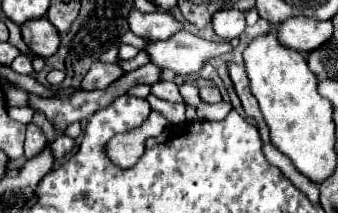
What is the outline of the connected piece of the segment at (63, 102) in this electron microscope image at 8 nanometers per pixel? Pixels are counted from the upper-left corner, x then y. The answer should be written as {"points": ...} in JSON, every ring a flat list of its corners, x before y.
{"points":[[148,63,136,71,130,71,130,73,124,73,116,83,112,83,110,87,102,89,102,91,76,91,74,95,68,95,68,97,50,97,50,99,44,99,44,97,38,97,38,95,30,95,30,105,34,109,40,109,46,119,56,127,58,135,62,135,66,131,68,125,76,123,76,121,84,121,88,119,90,115,94,115,98,109,104,109,108,105,112,105,112,101,120,95,124,95,130,87,134,87,136,83,146,83,146,85,154,85,156,81,160,79,160,69,154,65,154,63]]}

